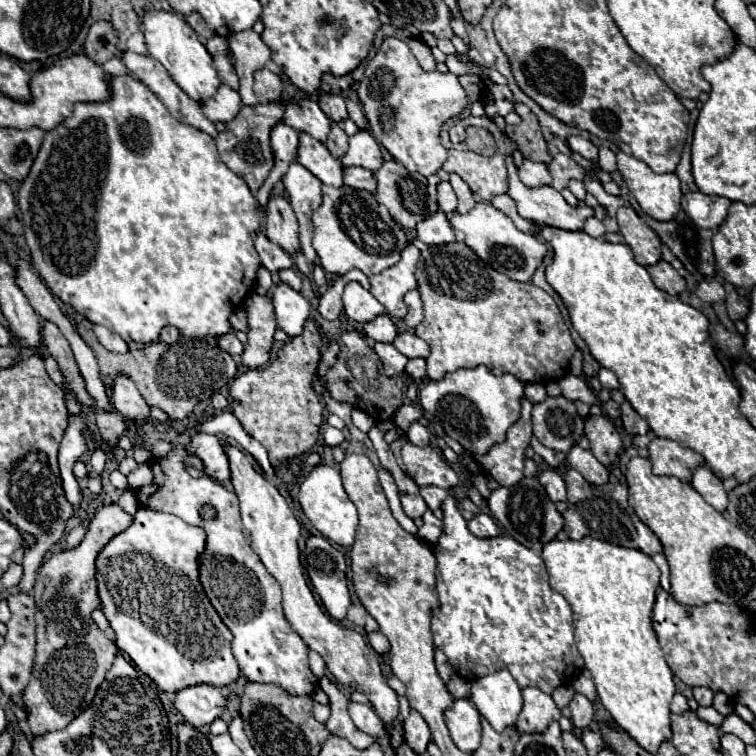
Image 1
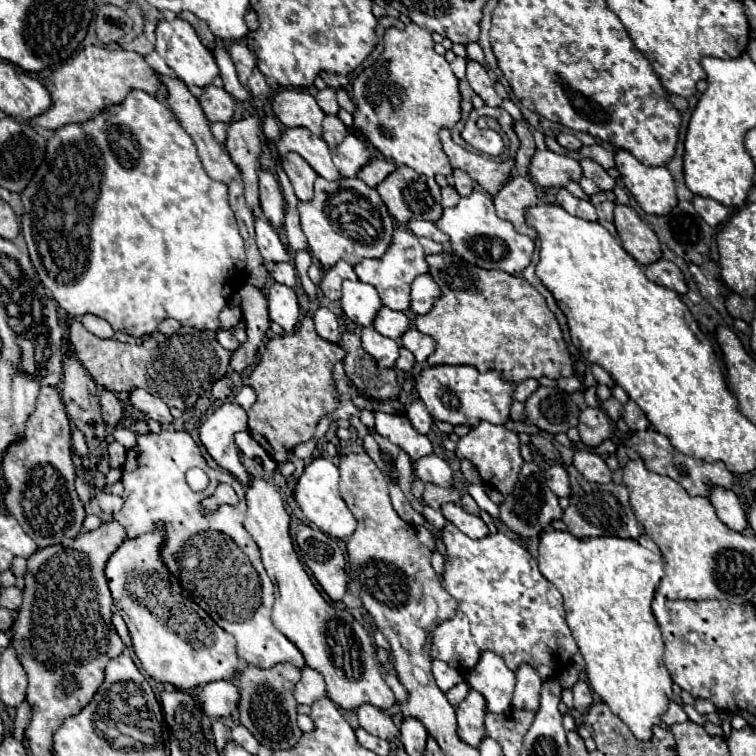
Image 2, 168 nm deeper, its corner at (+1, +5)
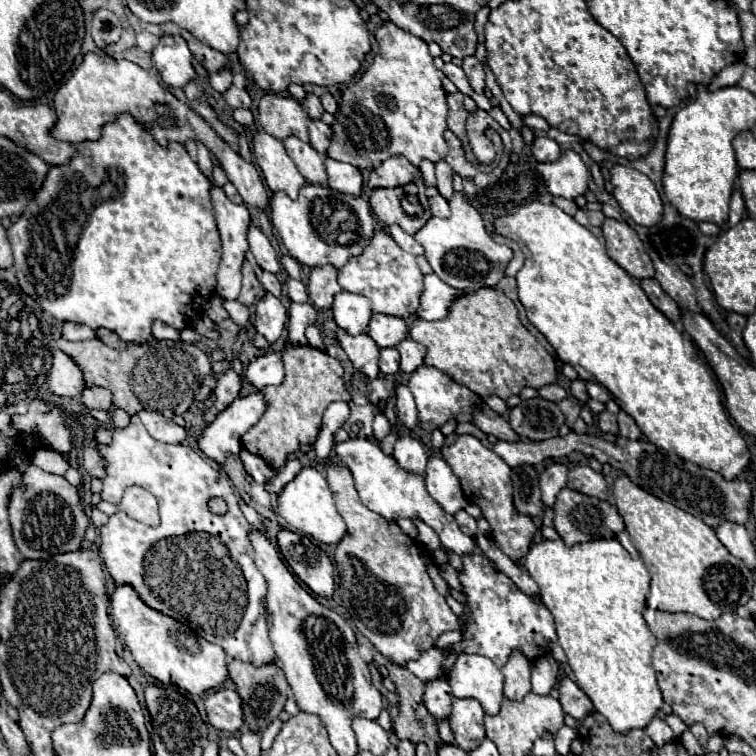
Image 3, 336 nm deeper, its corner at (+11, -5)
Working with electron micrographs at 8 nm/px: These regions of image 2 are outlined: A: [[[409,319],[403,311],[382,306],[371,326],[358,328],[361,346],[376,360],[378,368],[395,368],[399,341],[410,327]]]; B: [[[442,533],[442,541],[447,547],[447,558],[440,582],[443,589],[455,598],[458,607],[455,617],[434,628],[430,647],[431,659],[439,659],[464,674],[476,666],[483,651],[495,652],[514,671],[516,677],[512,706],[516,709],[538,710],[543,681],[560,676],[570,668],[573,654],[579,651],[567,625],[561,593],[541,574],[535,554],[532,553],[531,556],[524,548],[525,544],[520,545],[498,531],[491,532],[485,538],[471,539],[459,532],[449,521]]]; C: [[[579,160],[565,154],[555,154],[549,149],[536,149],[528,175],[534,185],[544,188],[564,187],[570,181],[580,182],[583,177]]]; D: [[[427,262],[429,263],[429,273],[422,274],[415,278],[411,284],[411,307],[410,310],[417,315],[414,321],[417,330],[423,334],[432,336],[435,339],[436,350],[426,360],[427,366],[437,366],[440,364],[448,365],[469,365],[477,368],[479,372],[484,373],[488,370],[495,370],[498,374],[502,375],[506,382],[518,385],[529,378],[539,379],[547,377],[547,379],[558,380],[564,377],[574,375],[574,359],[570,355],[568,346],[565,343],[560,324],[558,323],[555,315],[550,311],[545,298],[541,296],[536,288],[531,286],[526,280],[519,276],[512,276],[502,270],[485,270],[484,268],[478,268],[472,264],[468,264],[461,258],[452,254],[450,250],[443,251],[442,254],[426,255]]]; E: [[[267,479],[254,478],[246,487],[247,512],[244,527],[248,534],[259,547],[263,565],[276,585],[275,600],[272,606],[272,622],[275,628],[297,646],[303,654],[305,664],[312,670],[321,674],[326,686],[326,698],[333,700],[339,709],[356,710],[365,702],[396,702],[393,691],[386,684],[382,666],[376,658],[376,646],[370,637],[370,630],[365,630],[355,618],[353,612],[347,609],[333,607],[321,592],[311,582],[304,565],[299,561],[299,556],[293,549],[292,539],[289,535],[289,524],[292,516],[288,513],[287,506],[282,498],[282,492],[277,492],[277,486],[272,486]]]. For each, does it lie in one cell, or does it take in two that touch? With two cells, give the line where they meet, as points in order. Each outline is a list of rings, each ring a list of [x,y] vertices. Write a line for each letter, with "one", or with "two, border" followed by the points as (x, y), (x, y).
A: two, border (372, 324), (380, 333), (398, 342)
B: two, border (513, 670), (521, 663), (526, 662), (537, 672), (542, 681)
C: one
D: two, border (429, 272), (441, 294), (426, 313), (417, 315)
E: one

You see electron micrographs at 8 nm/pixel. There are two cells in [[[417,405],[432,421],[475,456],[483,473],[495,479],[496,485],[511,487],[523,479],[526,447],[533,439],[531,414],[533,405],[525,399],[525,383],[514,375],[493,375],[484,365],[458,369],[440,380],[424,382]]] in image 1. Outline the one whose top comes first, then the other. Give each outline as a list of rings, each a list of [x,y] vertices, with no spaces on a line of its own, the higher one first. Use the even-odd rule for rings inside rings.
[[[484,365],[474,369],[458,369],[440,380],[424,382],[417,405],[432,421],[473,456],[486,455],[494,445],[506,440],[508,429],[521,417],[525,383],[514,375],[493,375]]]
[[[524,398],[521,403],[521,417],[508,429],[506,440],[494,445],[486,455],[475,456],[483,473],[491,475],[496,485],[511,487],[525,477],[524,451],[533,439],[532,411],[532,403]]]

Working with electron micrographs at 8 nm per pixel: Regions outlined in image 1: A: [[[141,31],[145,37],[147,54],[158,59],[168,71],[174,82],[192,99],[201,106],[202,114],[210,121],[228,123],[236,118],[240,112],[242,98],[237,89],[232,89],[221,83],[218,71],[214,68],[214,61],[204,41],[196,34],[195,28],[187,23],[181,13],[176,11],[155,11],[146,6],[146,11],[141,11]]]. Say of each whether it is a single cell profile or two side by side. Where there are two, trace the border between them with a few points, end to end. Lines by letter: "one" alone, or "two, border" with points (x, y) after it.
A: two, border (223, 84), (210, 98), (200, 105)

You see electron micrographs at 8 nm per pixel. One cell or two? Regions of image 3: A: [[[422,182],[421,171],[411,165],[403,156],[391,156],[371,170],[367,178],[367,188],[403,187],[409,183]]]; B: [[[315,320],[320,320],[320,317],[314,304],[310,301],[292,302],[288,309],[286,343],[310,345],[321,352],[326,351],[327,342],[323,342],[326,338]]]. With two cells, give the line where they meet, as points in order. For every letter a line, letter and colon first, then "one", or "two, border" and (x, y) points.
A: one
B: two, border (316, 324), (311, 324), (304, 331), (308, 344)

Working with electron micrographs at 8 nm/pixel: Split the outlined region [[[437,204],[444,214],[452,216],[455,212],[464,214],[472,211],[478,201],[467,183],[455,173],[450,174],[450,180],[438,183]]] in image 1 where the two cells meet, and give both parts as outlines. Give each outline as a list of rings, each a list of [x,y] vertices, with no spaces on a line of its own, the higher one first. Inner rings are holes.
[[[455,173],[450,174],[450,184],[457,196],[456,212],[464,214],[472,211],[478,201],[476,195],[473,195],[467,183]]]
[[[440,181],[438,183],[438,197],[437,204],[438,208],[441,211],[444,211],[444,214],[452,216],[456,212],[457,207],[457,196],[454,192],[452,184],[448,181]]]

